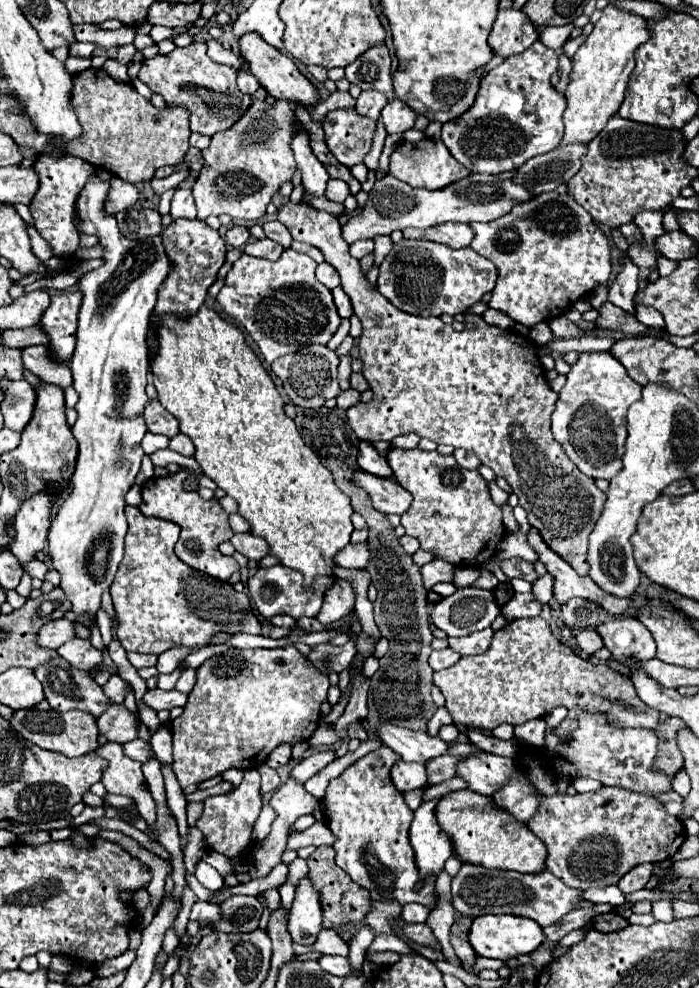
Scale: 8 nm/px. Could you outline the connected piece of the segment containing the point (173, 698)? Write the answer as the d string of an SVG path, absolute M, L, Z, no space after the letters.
M150 689L144 695L144 703L148 707L152 707L154 711L162 711L162 709L172 709L172 707L184 707L188 701L186 693L180 693L178 689L170 689L170 691L162 691L162 689Z

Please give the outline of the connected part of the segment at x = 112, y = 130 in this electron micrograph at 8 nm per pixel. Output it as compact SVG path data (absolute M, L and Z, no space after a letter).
M94 67L72 77L70 95L84 131L68 143L68 155L76 155L128 183L152 181L158 167L184 161L190 149L190 115L184 107L166 105L164 109L156 109L130 83L120 83L104 69Z

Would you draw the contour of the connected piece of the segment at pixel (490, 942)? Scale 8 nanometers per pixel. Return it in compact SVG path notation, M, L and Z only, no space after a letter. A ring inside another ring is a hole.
M484 915L476 917L470 927L470 943L480 957L492 959L506 959L506 957L520 957L524 953L532 953L544 943L546 935L542 927L526 917L518 915Z

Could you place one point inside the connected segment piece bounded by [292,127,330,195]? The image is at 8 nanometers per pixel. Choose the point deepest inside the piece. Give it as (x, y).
(314, 177)

